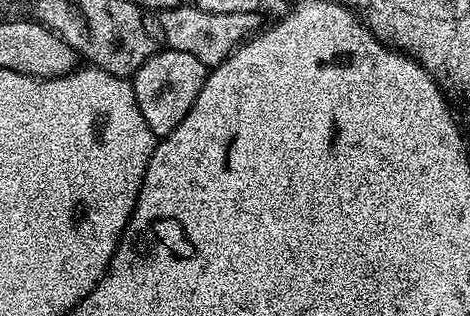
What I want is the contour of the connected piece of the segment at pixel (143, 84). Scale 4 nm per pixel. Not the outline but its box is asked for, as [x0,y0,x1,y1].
[132,49,208,137]

